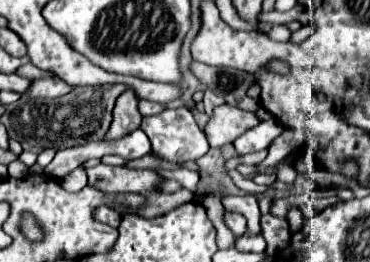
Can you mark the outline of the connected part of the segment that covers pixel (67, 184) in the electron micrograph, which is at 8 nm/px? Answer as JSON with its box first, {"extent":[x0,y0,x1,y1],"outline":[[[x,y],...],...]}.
{"extent":[59,167,85,191],"outline":[[[77,167],[75,171],[71,171],[65,179],[59,179],[61,187],[65,187],[67,191],[79,191],[81,187],[85,187],[85,169]]]}

